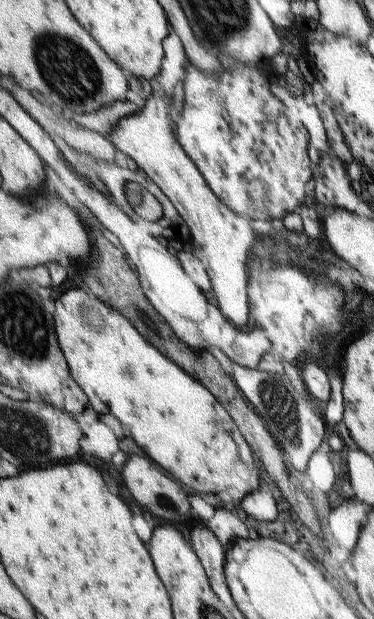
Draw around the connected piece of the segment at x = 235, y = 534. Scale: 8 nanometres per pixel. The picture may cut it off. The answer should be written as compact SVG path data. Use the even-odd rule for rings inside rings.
M218 508L214 510L213 517L208 522L208 527L215 533L219 542L227 548L231 546L237 538L247 538L248 529L242 515L235 510Z

